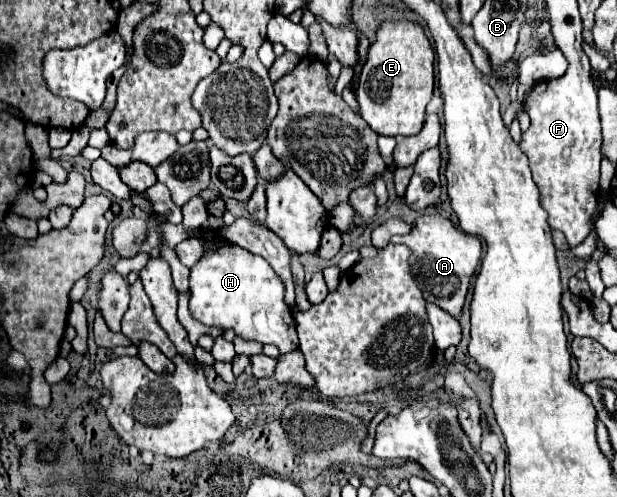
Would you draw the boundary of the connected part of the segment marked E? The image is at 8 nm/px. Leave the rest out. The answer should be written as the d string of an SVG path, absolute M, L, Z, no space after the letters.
M382 22L376 42L368 50L368 60L360 74L356 100L360 116L382 136L414 136L422 130L424 110L434 90L434 50L424 30L416 22Z

